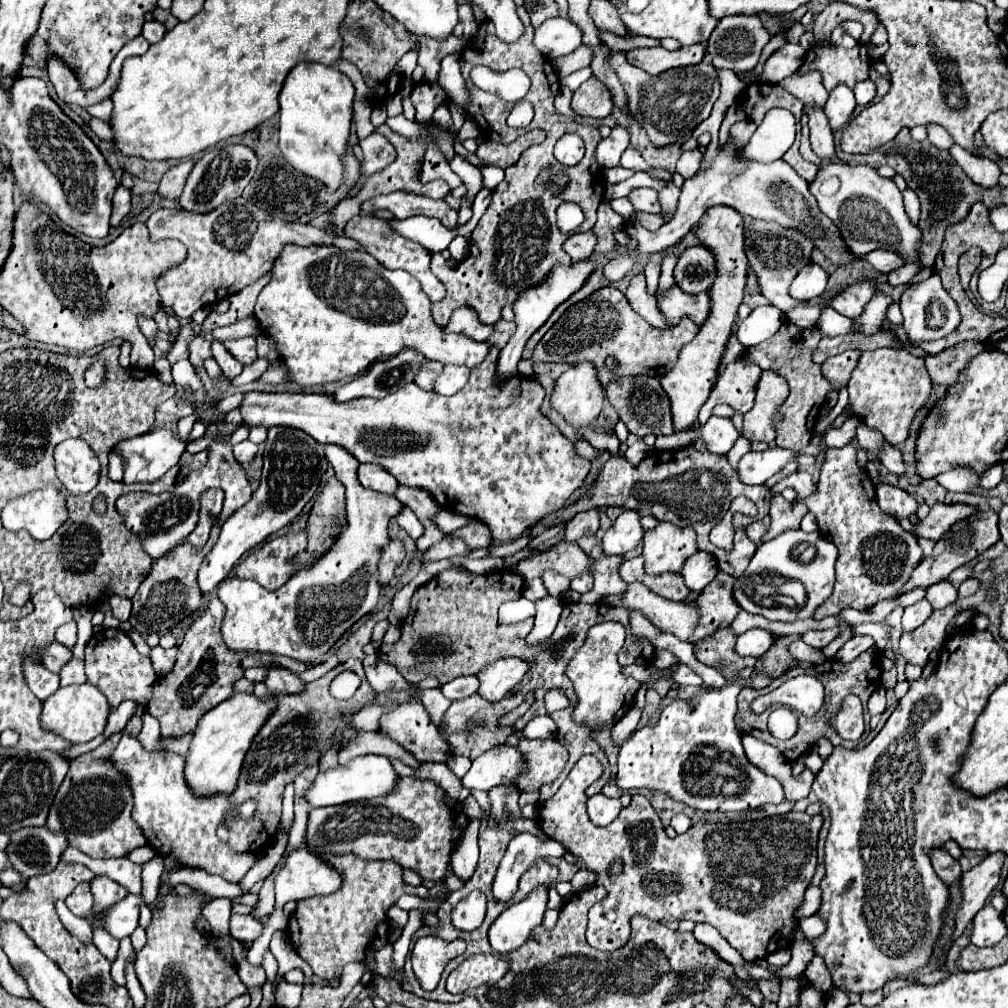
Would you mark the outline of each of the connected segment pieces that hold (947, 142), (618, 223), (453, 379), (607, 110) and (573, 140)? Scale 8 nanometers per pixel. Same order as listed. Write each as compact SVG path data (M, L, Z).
M927 125L927 133L929 133L929 141L939 149L951 149L951 145L955 145L953 137L939 125Z
M607 201L600 203L597 210L597 221L593 227L593 233L597 233L597 239L599 239L595 245L595 251L603 251L603 253L611 251L617 245L613 233L621 231L621 227L623 227L621 215L617 215Z
M445 365L437 381L433 383L433 391L439 395L455 395L467 383L469 373L471 371L465 369L463 365Z
M591 77L573 93L571 109L579 117L603 119L613 113L613 101L609 91L605 91L605 85L601 85L601 81Z
M561 137L553 149L555 159L567 167L577 165L583 159L583 153L585 153L585 145L581 137Z

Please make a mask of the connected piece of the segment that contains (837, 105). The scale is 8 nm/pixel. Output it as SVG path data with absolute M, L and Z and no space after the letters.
M837 85L825 103L825 115L829 119L831 129L841 129L845 123L849 123L853 111L855 111L855 95L849 87Z

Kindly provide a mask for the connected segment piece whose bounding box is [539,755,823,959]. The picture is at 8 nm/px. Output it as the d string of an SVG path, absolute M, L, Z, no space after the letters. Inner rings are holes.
M581 757L567 779L561 783L559 791L543 805L539 813L541 829L545 829L545 835L559 841L575 857L583 859L587 869L599 875L597 885L603 885L609 891L607 897L593 905L589 911L587 941L591 947L599 951L615 951L623 947L629 939L629 917L635 913L657 921L691 919L695 923L709 923L717 931L721 931L721 937L725 937L727 943L737 949L743 959L765 959L769 953L791 945L797 925L795 911L803 903L803 895L817 867L817 837L823 825L823 817L811 817L809 829L807 813L795 811L761 821L729 825L695 823L687 833L669 839L649 799L635 795L631 805L621 811L621 815L613 823L609 823L607 827L597 827L589 821L585 789L598 780L602 773L603 767L597 757ZM615 859L623 863L621 875L609 873L609 865ZM781 937L785 937L785 943L777 943Z

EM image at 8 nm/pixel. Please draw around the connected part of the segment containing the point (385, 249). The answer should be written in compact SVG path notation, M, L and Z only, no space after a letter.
M355 215L347 225L345 225L345 235L355 239L363 251L367 251L369 255L373 255L383 267L387 269L403 269L407 273L411 273L413 277L419 279L423 291L429 295L431 301L441 301L445 297L445 285L431 273L429 269L429 261L431 261L431 253L421 247L419 243L405 239L403 235L395 233L389 223L385 219L377 219L377 217L363 217L363 215Z

